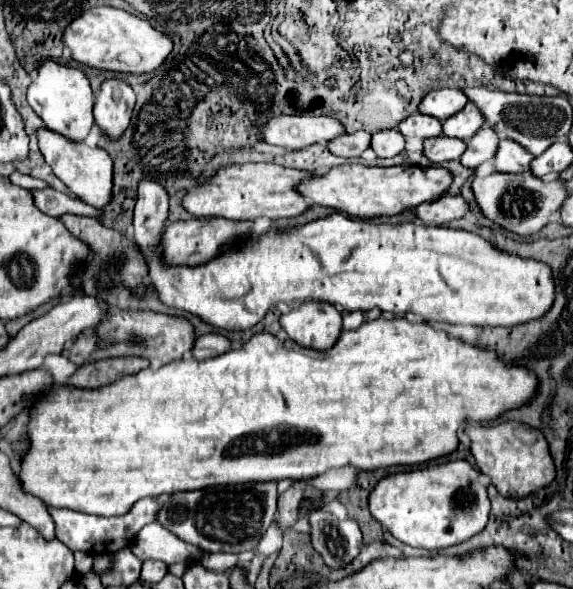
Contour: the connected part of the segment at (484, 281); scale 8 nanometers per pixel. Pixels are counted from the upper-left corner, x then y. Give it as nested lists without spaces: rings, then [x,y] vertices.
[[[142,180],[138,186],[138,202],[134,208],[134,242],[138,244],[140,252],[144,254],[148,268],[150,268],[150,280],[152,286],[158,290],[158,296],[164,304],[172,306],[172,308],[180,308],[186,310],[190,314],[200,316],[206,324],[210,326],[218,326],[224,330],[248,330],[254,324],[258,324],[264,314],[268,312],[272,302],[290,302],[294,298],[308,298],[314,296],[322,302],[330,302],[330,304],[340,304],[344,310],[354,312],[354,310],[372,310],[372,308],[380,308],[382,312],[394,314],[394,316],[406,316],[406,314],[416,314],[420,316],[424,322],[446,322],[446,324],[474,324],[474,326],[518,326],[524,324],[528,320],[536,320],[540,316],[544,316],[554,302],[554,294],[556,294],[556,282],[552,278],[552,268],[546,262],[536,262],[534,258],[520,258],[514,254],[508,254],[500,248],[496,248],[492,242],[484,240],[482,236],[468,232],[468,230],[456,230],[456,228],[448,228],[448,226],[434,226],[434,228],[424,228],[422,224],[372,224],[372,222],[360,222],[360,220],[352,220],[350,216],[344,216],[340,212],[334,212],[326,218],[320,218],[316,222],[310,222],[306,226],[300,228],[290,228],[290,230],[270,230],[266,236],[262,236],[258,242],[244,242],[238,244],[236,248],[230,248],[228,252],[224,252],[222,256],[200,264],[200,266],[164,266],[164,260],[161,256],[161,239],[162,232],[165,227],[165,222],[169,216],[169,195],[166,194],[164,186],[158,182],[150,182],[150,180]]]

